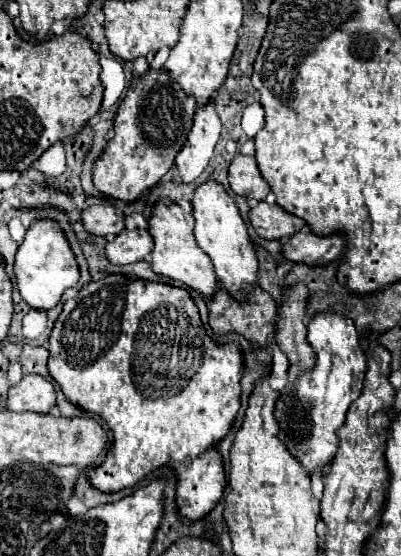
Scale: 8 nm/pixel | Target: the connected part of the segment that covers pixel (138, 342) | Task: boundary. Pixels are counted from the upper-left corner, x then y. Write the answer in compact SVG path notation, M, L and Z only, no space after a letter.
M109 274L103 280L85 284L75 298L65 302L55 322L49 336L47 366L73 404L101 416L113 430L115 438L105 462L89 472L95 488L101 492L131 488L145 474L167 464L177 472L177 504L185 520L203 518L223 498L223 462L205 462L205 450L223 440L241 408L239 380L243 354L237 342L213 342L189 290L165 282L131 280L123 274Z

